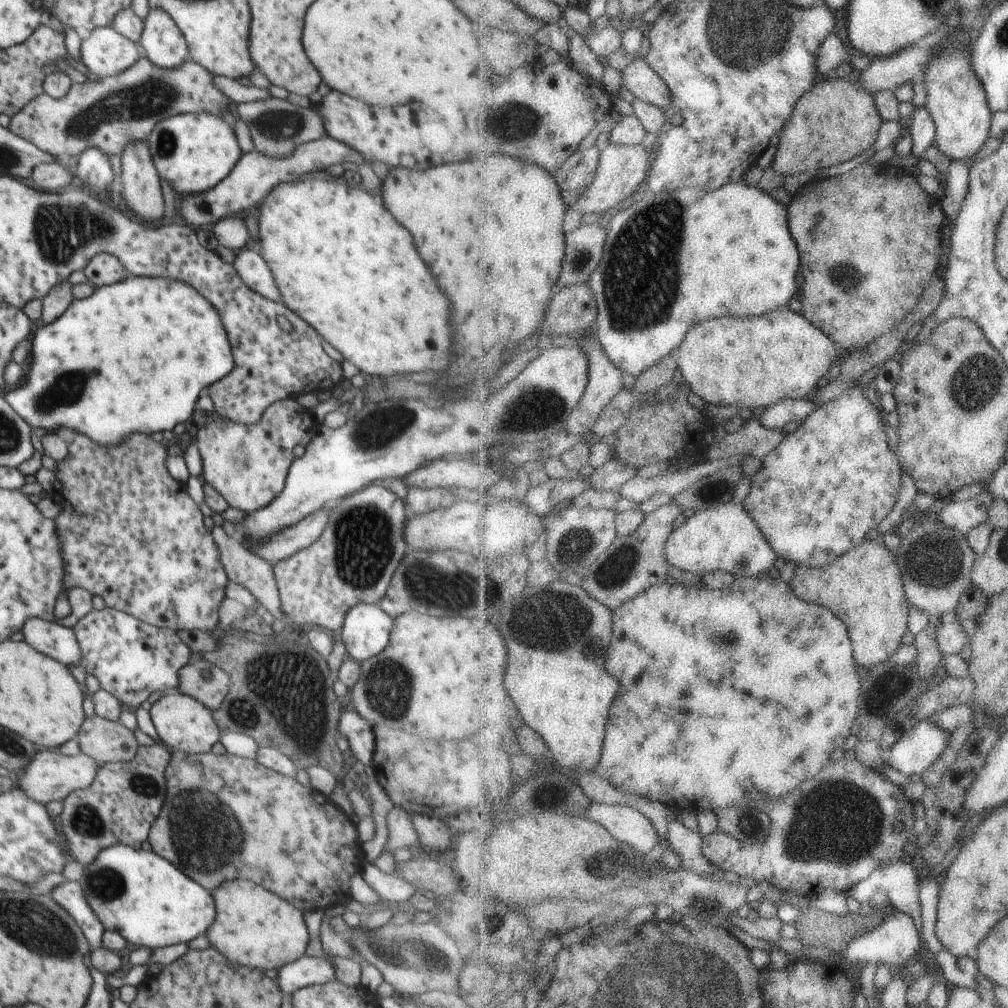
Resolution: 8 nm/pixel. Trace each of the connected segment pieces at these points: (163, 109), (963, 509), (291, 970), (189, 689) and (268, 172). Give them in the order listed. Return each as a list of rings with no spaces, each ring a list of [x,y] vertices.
[[[142,54],[128,70],[116,76],[100,77],[98,81],[93,82],[88,80],[84,83],[73,83],[64,98],[55,99],[43,92],[40,96],[32,98],[20,112],[12,115],[6,128],[57,159],[67,160],[80,156],[87,148],[98,148],[110,159],[113,155],[121,156],[128,145],[134,142],[147,142],[154,126],[160,120],[166,120],[176,114],[214,114],[220,118],[232,119],[231,102],[230,98],[222,94],[220,88],[214,86],[214,75],[192,59],[187,59],[178,68],[166,69],[152,64]]]
[[[983,490],[978,496],[964,502],[946,501],[936,520],[942,522],[942,526],[946,528],[958,530],[960,534],[966,535],[974,526],[982,522],[986,523],[986,516],[992,502],[994,502],[994,496]]]
[[[305,953],[298,960],[278,969],[275,981],[280,986],[282,994],[290,994],[301,988],[324,984],[335,979],[334,966],[330,960],[326,960],[324,955],[310,956]]]
[[[201,658],[179,670],[177,689],[215,711],[227,698],[230,677],[220,667]]]
[[[330,135],[296,146],[294,152],[288,158],[283,159],[268,158],[253,150],[240,157],[236,166],[232,168],[232,172],[227,174],[218,186],[213,186],[202,194],[186,194],[179,199],[176,197],[176,212],[180,213],[183,220],[193,228],[214,224],[230,215],[244,214],[248,208],[256,206],[274,186],[282,182],[298,179],[310,174],[311,171],[327,170],[332,164],[354,162],[358,165],[361,162],[360,157],[361,154],[357,150],[334,140]]]

